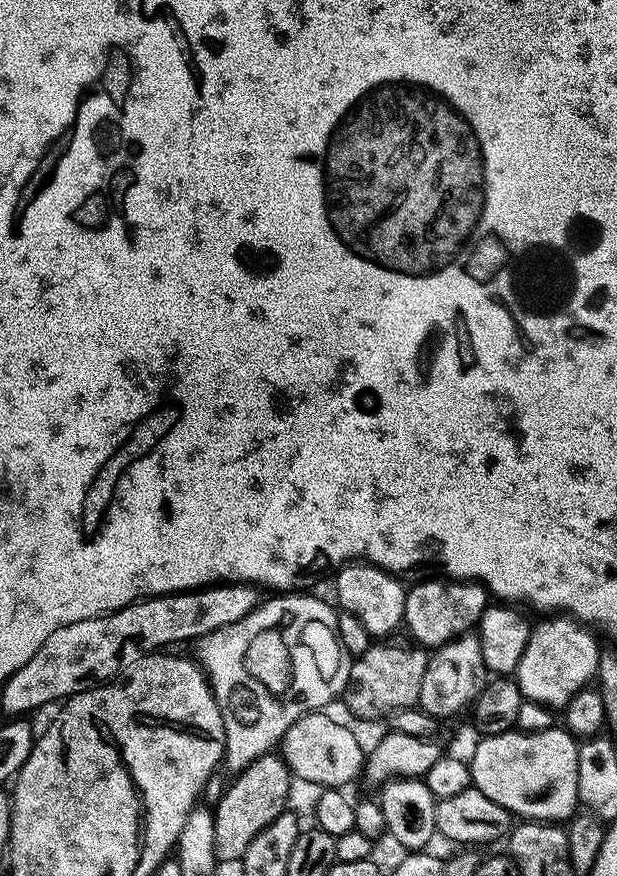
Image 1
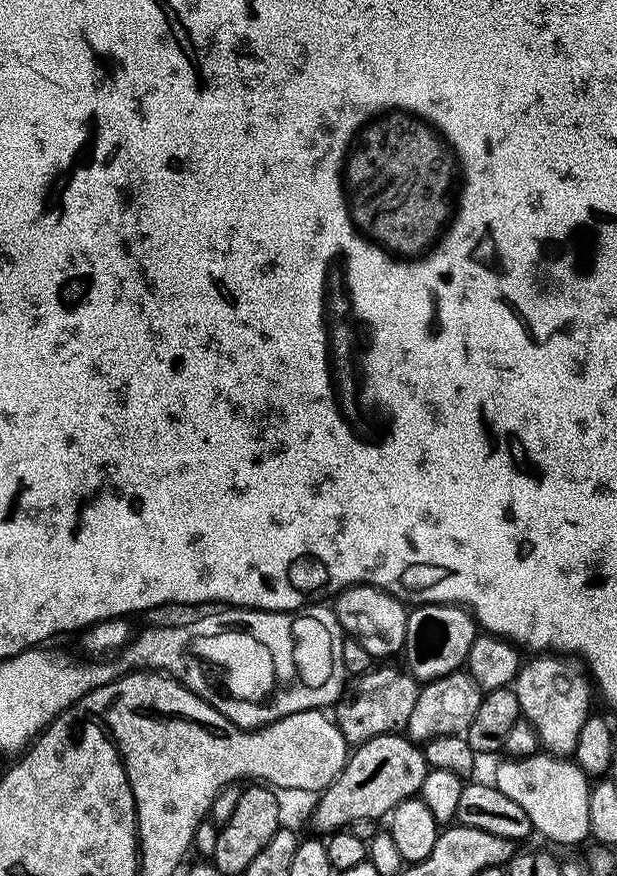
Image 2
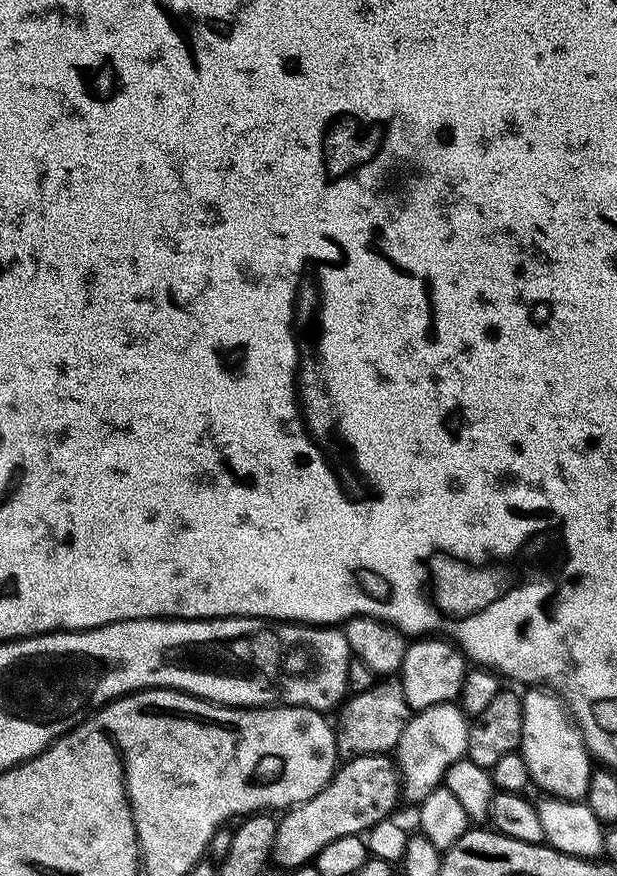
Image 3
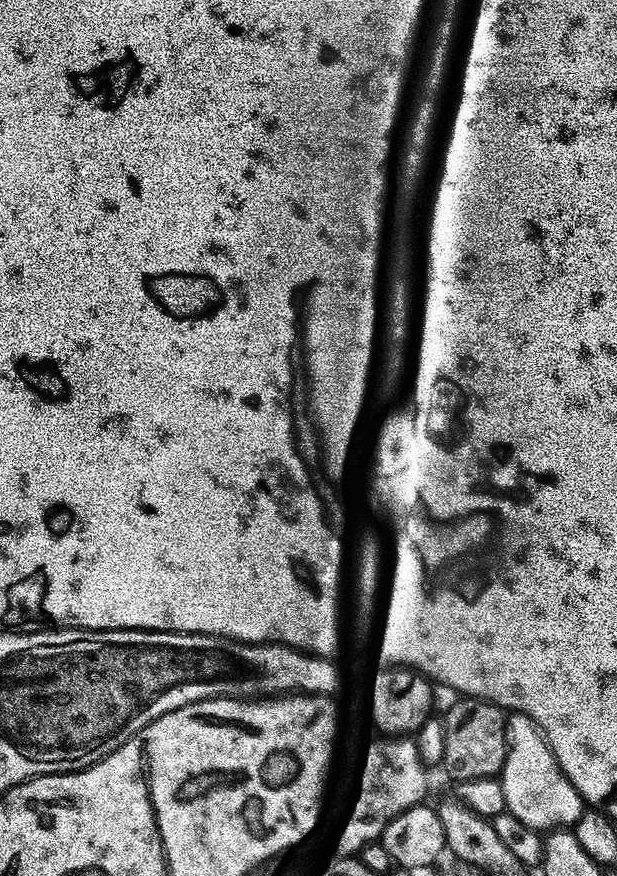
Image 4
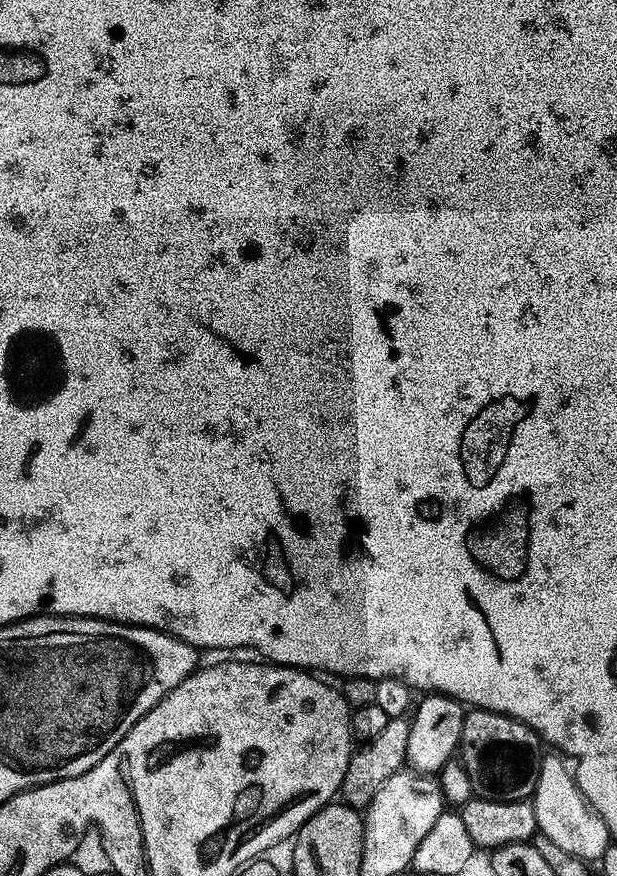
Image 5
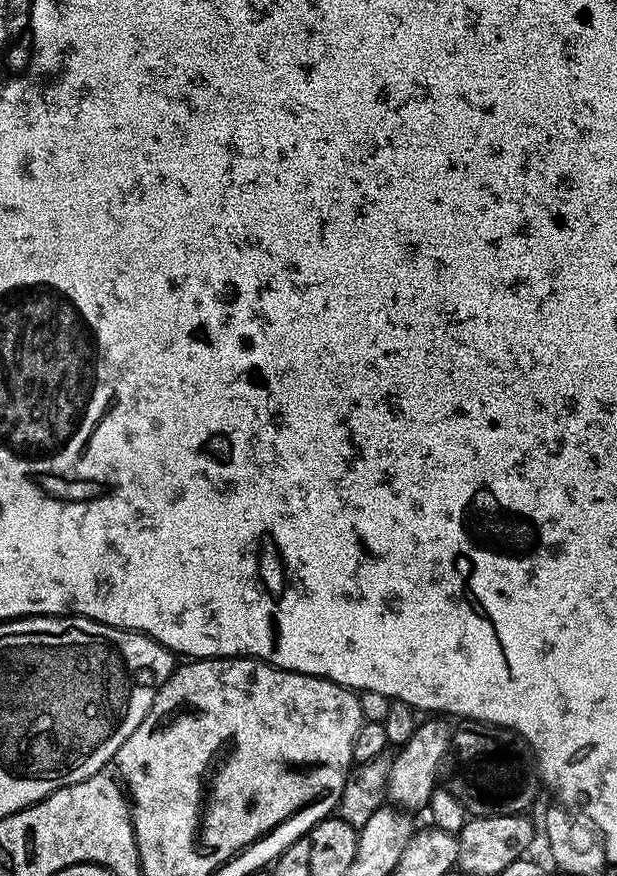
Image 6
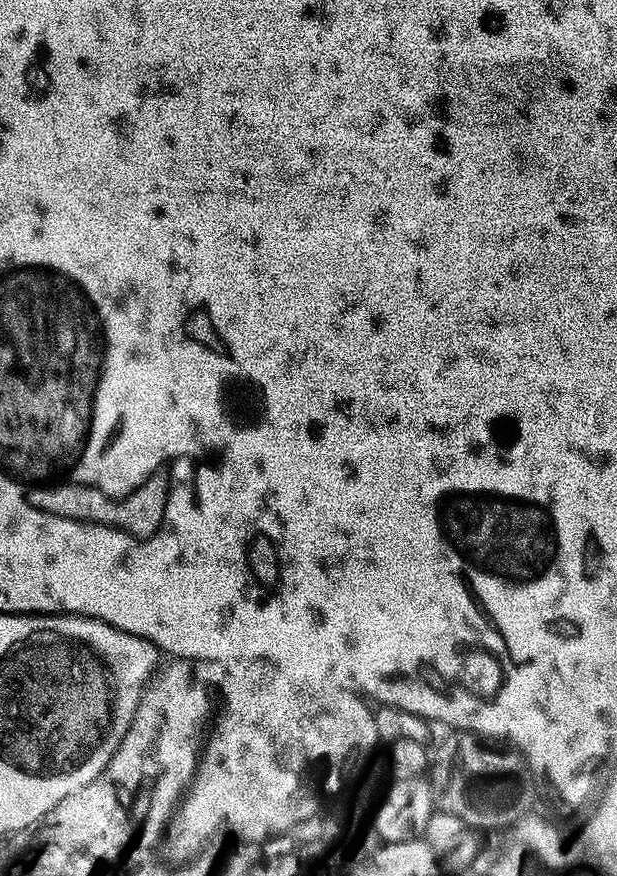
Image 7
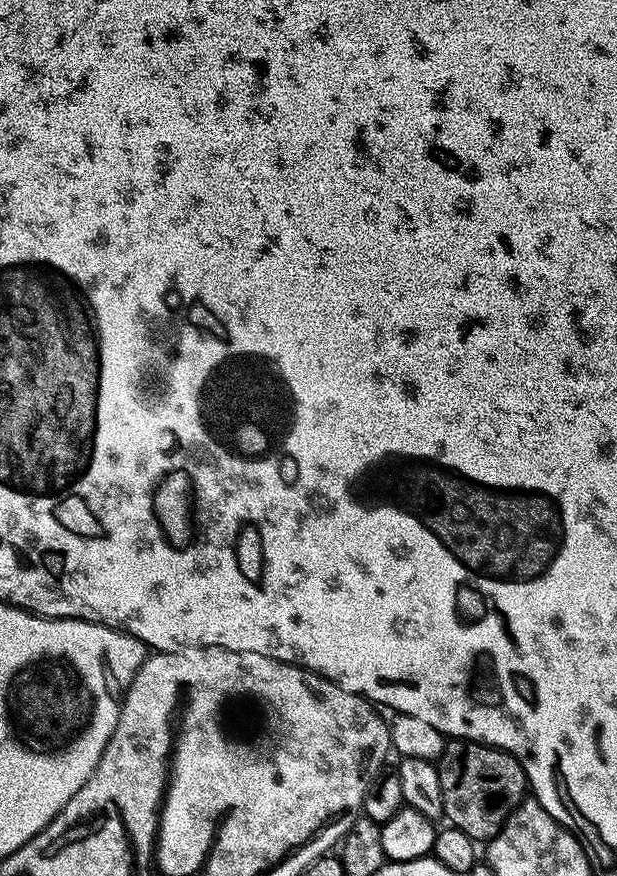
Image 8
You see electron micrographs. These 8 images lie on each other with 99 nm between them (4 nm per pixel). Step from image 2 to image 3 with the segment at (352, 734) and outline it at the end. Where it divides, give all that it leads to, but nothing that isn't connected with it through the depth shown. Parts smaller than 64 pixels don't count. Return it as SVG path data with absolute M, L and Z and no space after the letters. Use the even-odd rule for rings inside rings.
M354 658L348 675L348 690L352 697L339 709L340 721L335 721L334 724L339 759L347 762L363 756L386 756L395 753L402 742L402 730L406 730L414 715L406 702L404 687L399 679L388 678L383 682L376 682L370 668Z

